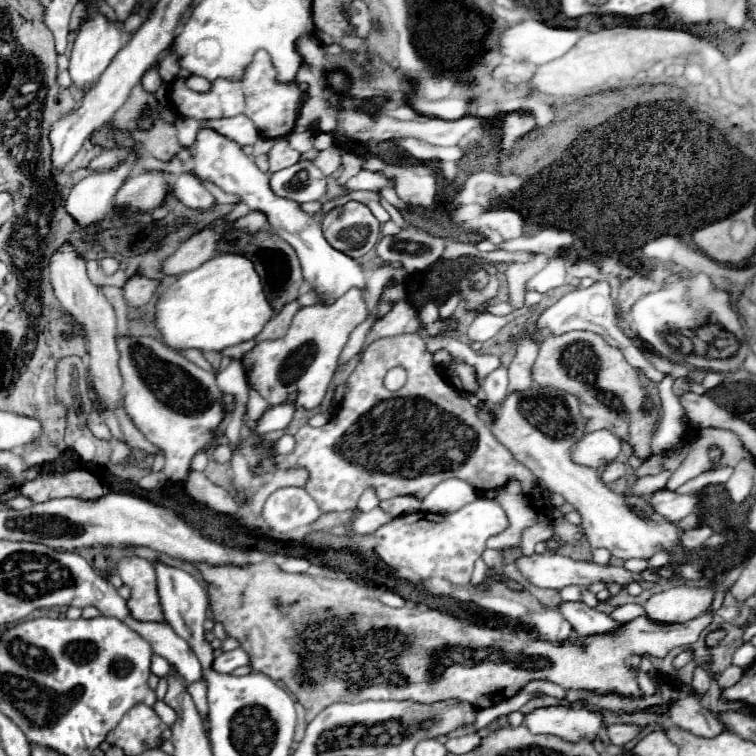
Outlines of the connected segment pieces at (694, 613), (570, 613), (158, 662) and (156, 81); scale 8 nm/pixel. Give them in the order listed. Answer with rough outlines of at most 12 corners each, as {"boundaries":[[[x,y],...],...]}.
{"boundaries":[[[678,584],[652,594],[654,622],[688,622],[708,610],[712,590]],[[562,602],[562,616],[580,636],[608,632],[620,622],[586,606]],[[162,656],[152,658],[152,672],[160,678],[170,674],[170,664]],[[148,70],[142,86],[148,92],[156,92],[162,78],[156,70]]]}

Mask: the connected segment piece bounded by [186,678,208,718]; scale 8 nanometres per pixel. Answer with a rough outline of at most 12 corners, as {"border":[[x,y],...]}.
{"border":[[206,680],[186,686],[198,712],[206,718]]}

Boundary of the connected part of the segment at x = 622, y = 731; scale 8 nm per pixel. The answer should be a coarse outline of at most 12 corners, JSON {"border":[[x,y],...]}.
{"border":[[612,724],[606,736],[626,744],[642,730],[638,724]]}

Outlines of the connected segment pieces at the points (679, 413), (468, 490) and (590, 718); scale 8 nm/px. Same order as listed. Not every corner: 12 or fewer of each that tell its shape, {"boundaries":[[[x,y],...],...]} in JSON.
{"boundaries":[[[666,374],[658,388],[662,418],[652,454],[664,456],[682,436],[684,408]],[[458,478],[440,482],[422,512],[448,514],[476,500],[476,490]],[[582,700],[542,706],[524,716],[532,734],[594,742],[604,714]]]}

